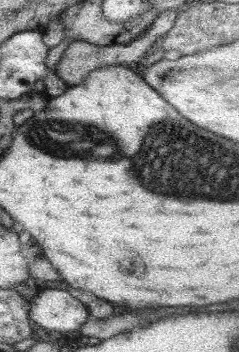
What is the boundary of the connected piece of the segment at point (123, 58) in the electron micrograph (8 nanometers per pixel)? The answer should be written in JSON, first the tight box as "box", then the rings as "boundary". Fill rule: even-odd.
{"box":[52,32,156,87],"boundary":[[[145,32],[126,44],[118,45],[93,45],[84,41],[72,41],[63,51],[58,64],[56,64],[52,72],[56,74],[56,78],[62,80],[68,87],[73,87],[80,83],[92,70],[97,70],[102,66],[111,66],[112,64],[115,66],[142,65],[148,48],[153,46],[156,38],[156,34]]]}

